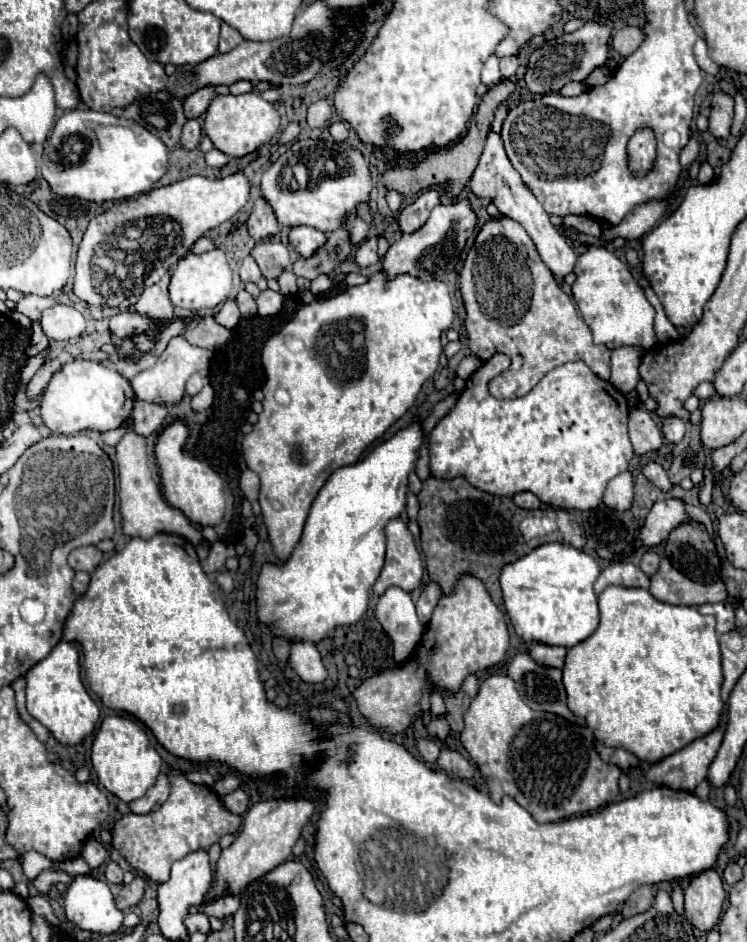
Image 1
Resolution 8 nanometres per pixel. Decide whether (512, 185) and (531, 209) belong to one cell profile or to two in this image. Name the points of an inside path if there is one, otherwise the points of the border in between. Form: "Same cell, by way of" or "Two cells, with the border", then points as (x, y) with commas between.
Same cell, by way of (525, 197)

